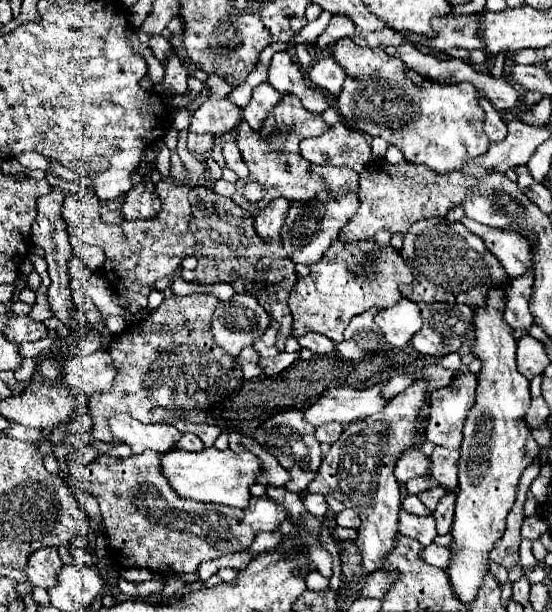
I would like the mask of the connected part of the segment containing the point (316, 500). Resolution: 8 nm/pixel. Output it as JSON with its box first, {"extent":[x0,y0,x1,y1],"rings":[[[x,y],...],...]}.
{"extent":[303,494,327,518],"rings":[[[305,494],[303,496],[303,504],[315,516],[321,516],[323,518],[327,514],[327,500],[321,494]]]}

